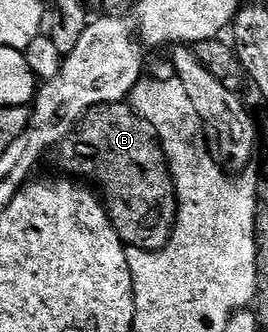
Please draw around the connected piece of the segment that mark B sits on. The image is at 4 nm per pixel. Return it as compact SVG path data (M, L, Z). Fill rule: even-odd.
M117 103L115 105L99 105L89 109L75 125L71 126L68 134L63 137L55 149L51 150L50 161L61 169L61 174L76 179L85 173L100 184L99 192L108 217L128 247L151 247L164 249L172 238L172 226L176 224L176 185L168 172L168 160L164 157L164 149L156 137L154 127L145 117L141 117L131 104Z

